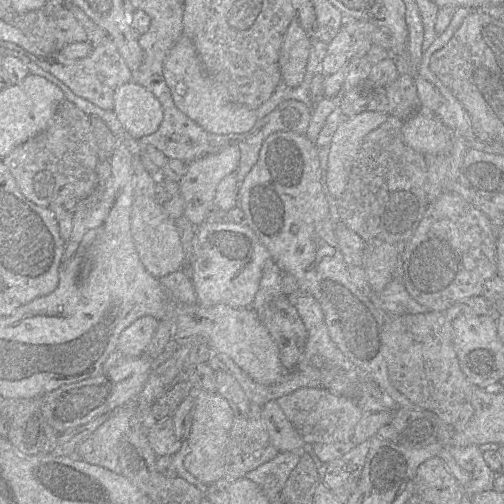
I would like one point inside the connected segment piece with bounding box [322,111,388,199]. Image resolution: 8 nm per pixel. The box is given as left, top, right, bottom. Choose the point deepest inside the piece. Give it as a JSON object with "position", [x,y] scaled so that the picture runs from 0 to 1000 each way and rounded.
{"position":[688,276]}

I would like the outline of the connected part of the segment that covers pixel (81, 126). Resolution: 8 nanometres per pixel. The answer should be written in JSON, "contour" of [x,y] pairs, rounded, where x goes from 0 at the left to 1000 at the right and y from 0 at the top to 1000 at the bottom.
{"contour":[[[127,198],[113,214],[95,254],[28,294],[4,321],[30,353],[44,385],[67,405],[95,411],[121,375],[141,377],[153,395],[177,391],[192,363],[194,294],[179,246],[179,230],[149,206]]]}

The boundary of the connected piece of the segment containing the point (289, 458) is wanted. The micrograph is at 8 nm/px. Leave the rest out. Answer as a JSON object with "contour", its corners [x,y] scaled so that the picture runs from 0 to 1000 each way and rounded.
{"contour":[[[554,897],[542,911],[518,921],[508,931],[492,937],[486,946],[508,956],[514,964],[528,942],[540,940],[550,952],[552,968],[560,974],[575,938],[597,911],[593,897]]]}

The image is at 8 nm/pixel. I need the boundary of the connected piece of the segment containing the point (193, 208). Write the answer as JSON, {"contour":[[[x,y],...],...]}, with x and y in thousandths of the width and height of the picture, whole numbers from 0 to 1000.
{"contour":[[[456,288],[433,304],[409,308],[371,325],[367,345],[353,363],[359,385],[367,395],[365,427],[389,450],[409,438],[413,423],[425,413],[425,393],[433,365],[444,351],[470,337],[476,312],[474,292]]]}

